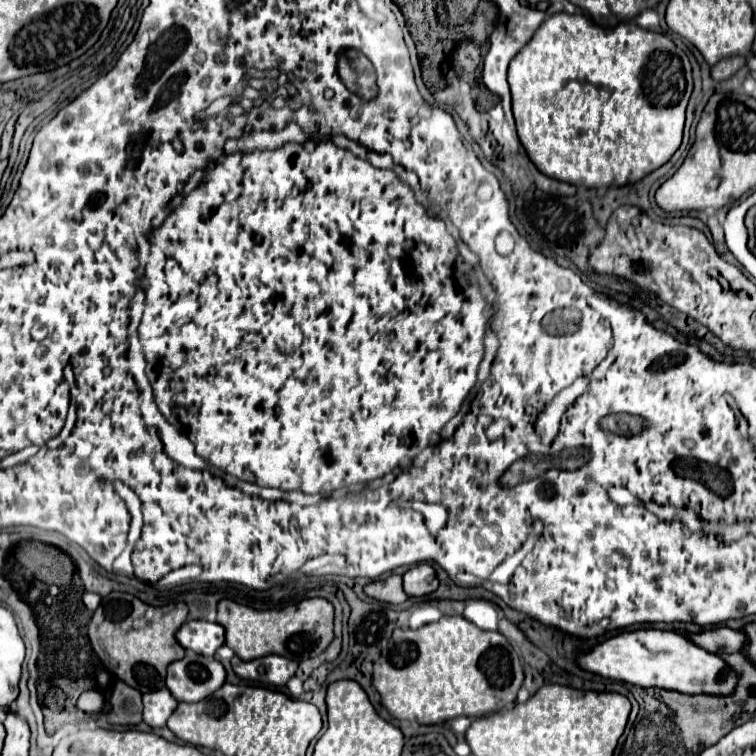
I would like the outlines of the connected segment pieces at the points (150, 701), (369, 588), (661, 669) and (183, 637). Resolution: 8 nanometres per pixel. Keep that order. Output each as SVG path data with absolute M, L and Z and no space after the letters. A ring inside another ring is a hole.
M168 689L146 693L144 695L144 723L148 723L150 727L164 727L176 707L178 707L178 701L172 697Z
M390 575L386 579L372 581L364 587L364 593L376 601L384 603L404 603L408 595L402 589L402 577L400 575Z
M638 629L618 633L596 645L590 653L580 655L580 667L608 679L626 681L638 687L660 687L688 695L730 695L736 691L740 673L736 673L716 653L700 649L690 639L660 629Z
M188 621L176 633L178 643L184 649L192 649L200 655L214 655L220 645L224 645L224 629L210 621Z

